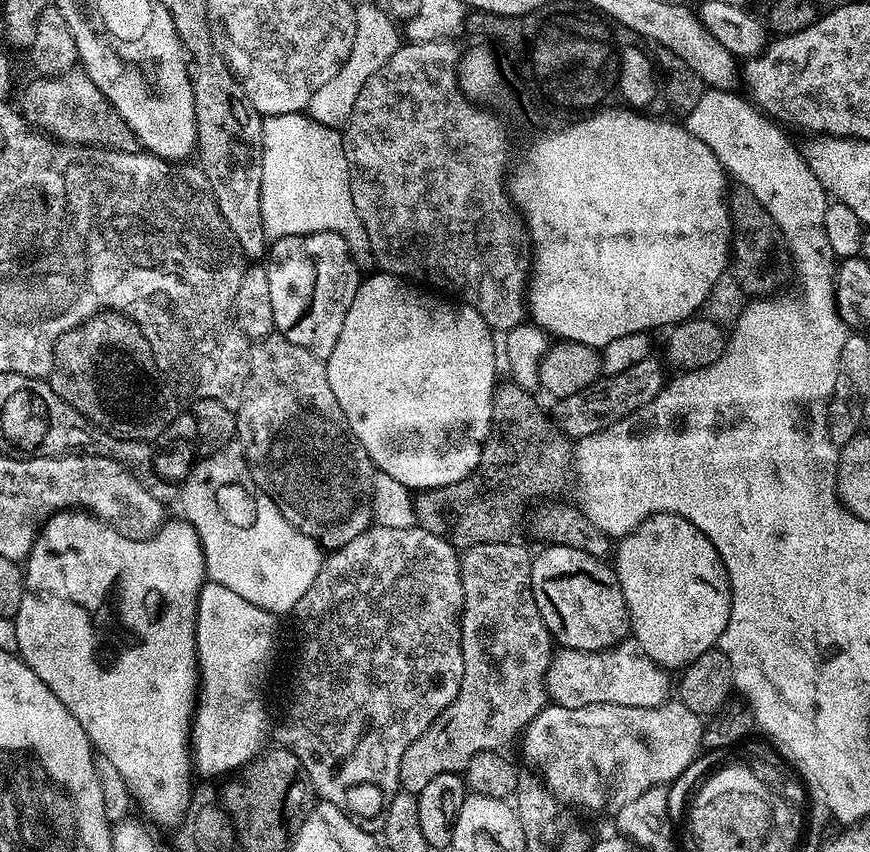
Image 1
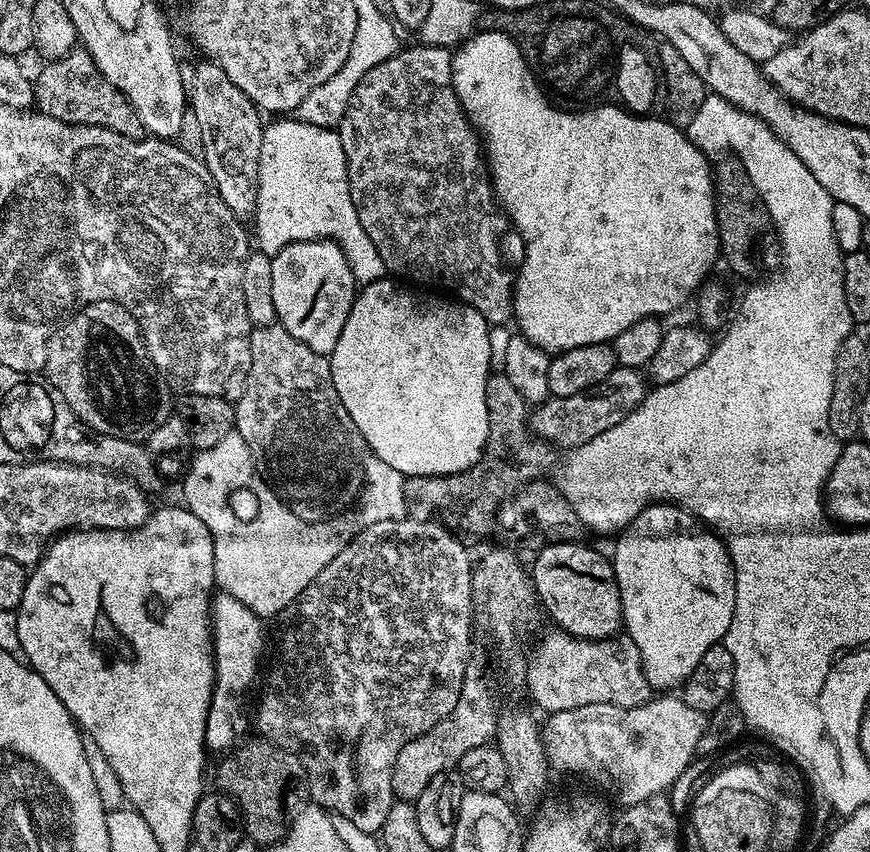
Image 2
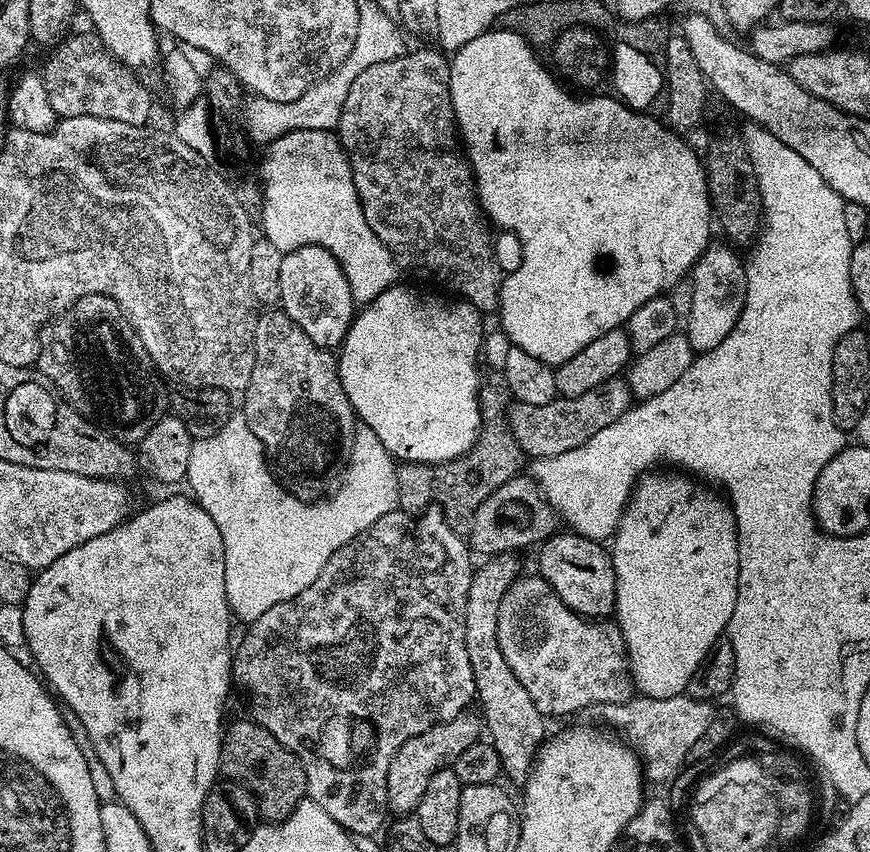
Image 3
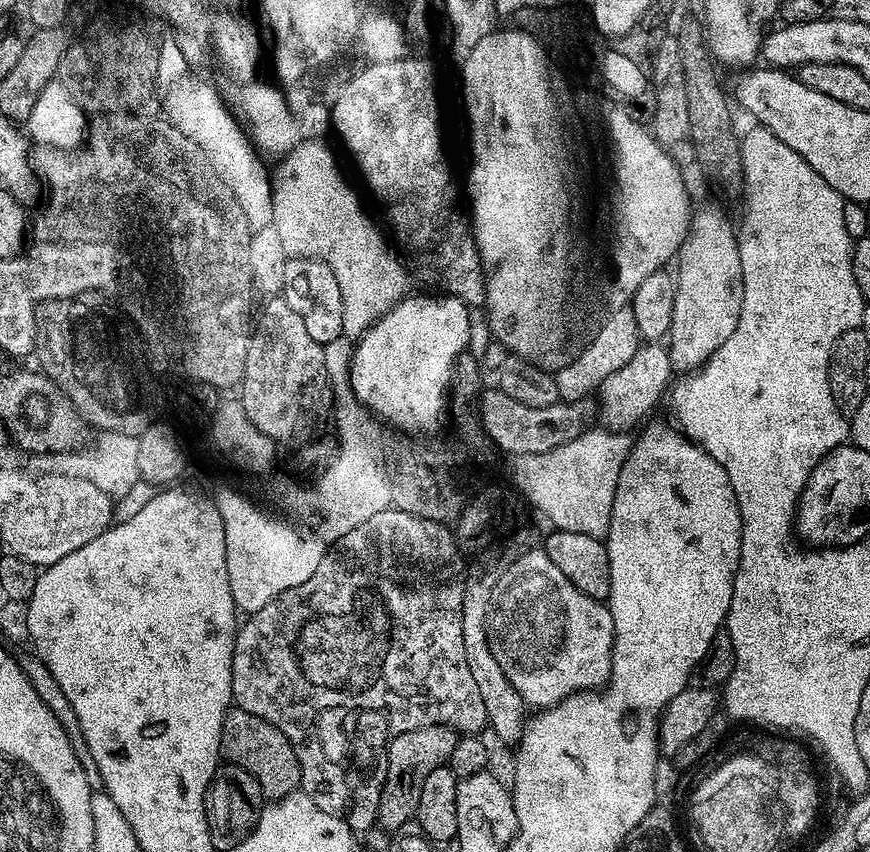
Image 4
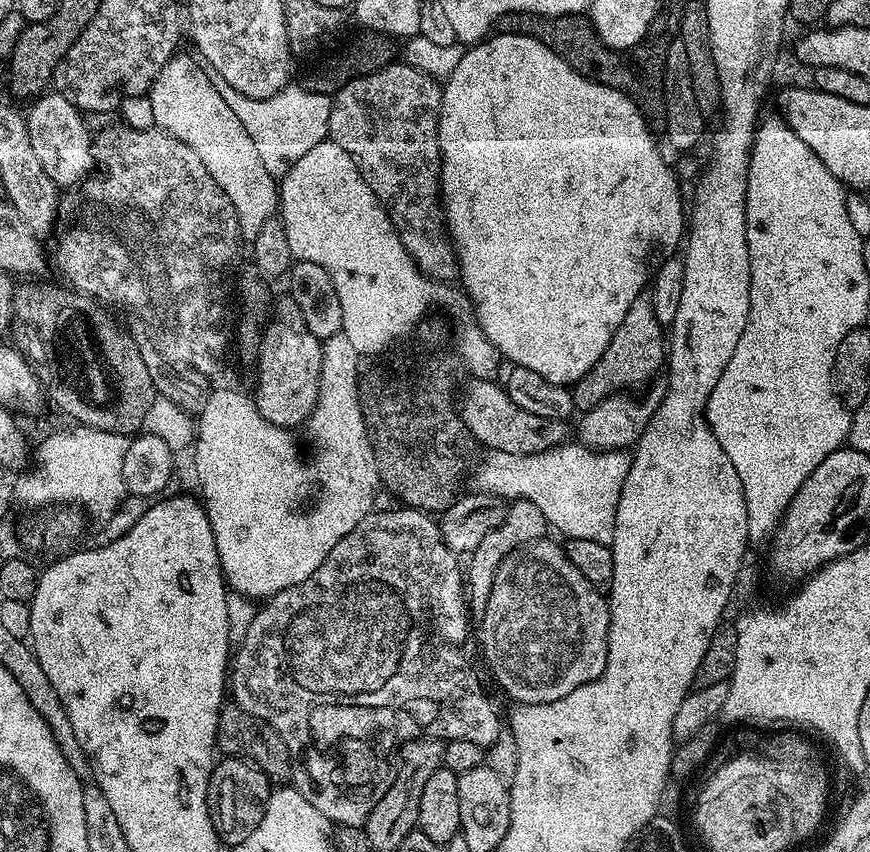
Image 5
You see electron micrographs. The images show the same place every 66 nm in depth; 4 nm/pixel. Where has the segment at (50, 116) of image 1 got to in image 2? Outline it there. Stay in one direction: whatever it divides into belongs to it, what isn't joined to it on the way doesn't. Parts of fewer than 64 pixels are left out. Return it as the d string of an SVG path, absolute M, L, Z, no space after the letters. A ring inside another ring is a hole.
M77 46L70 54L57 60L47 61L44 69L34 76L34 100L40 103L39 111L69 124L97 124L99 128L109 128L123 136L139 137L145 131L144 123L132 111L132 104L106 79L93 62L92 56L83 47Z

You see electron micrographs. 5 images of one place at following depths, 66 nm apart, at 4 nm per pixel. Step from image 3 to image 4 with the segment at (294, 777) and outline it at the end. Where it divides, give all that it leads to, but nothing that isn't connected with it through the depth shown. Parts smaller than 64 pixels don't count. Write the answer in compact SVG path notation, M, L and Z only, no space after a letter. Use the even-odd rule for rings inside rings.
M232 706L229 707L228 713L224 716L222 722L222 734L220 735L220 755L229 765L238 767L244 772L249 772L254 778L254 782L258 782L258 786L262 790L265 801L275 802L281 800L283 796L288 796L292 792L300 788L300 763L294 754L294 750L285 747L284 751L284 768L280 768L280 744L282 748L282 737L277 728L270 722L266 722L262 718L258 718L254 714L250 714L246 710Z

